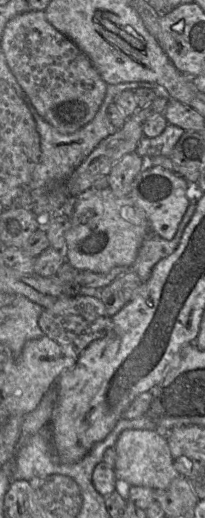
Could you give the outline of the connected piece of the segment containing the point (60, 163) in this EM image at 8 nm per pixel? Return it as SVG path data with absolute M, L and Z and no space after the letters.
M146 81L119 83L115 85L107 84L105 97L94 118L88 124L71 134L60 133L41 118L29 104L29 109L40 137L41 148L39 162L33 171L31 181L27 186L33 198L32 211L37 216L42 213L54 214L60 210L63 203L69 197L67 182L73 172L92 153L101 141L117 131L107 117L107 107L114 102L115 98L121 92L126 90L134 91L137 88L151 88L159 93L162 92L159 85Z

